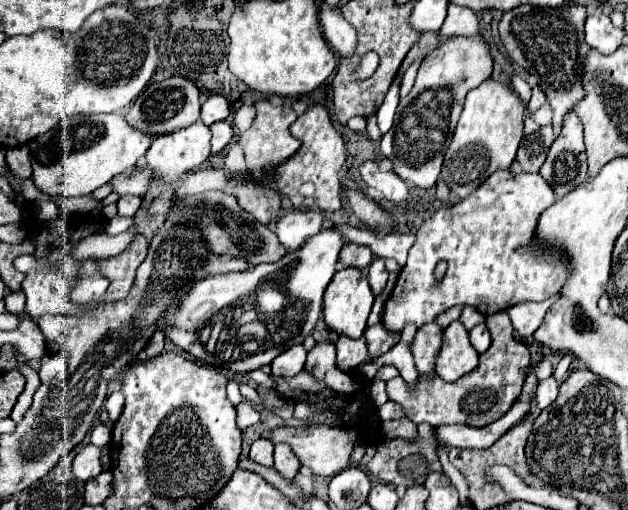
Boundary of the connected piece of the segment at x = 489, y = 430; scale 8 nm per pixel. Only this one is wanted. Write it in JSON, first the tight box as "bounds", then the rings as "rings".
{"bounds":[434,371,538,449],"rings":[[[530,371],[530,375],[526,377],[528,383],[522,389],[522,401],[514,403],[510,407],[510,411],[506,415],[502,415],[502,419],[486,425],[486,427],[462,427],[462,425],[450,425],[450,427],[436,427],[434,429],[434,437],[446,445],[446,447],[462,447],[462,449],[488,449],[490,445],[494,445],[510,427],[514,427],[528,411],[530,407],[530,395],[534,393],[538,379],[534,375],[534,371]]]}

